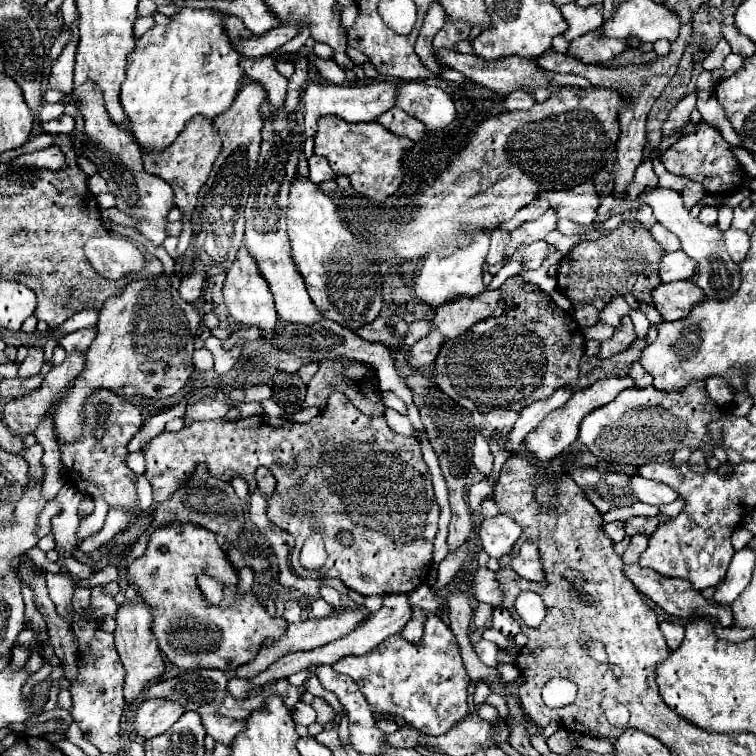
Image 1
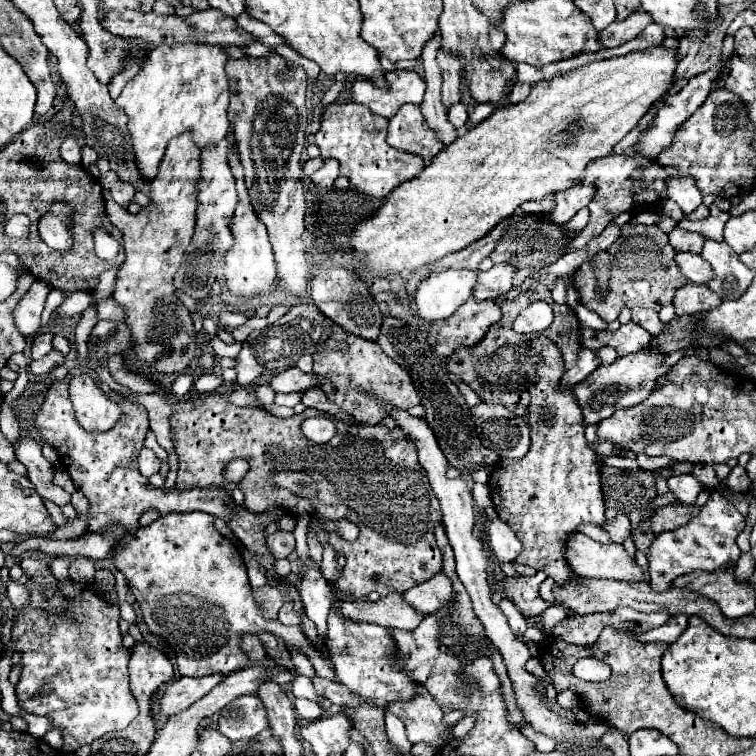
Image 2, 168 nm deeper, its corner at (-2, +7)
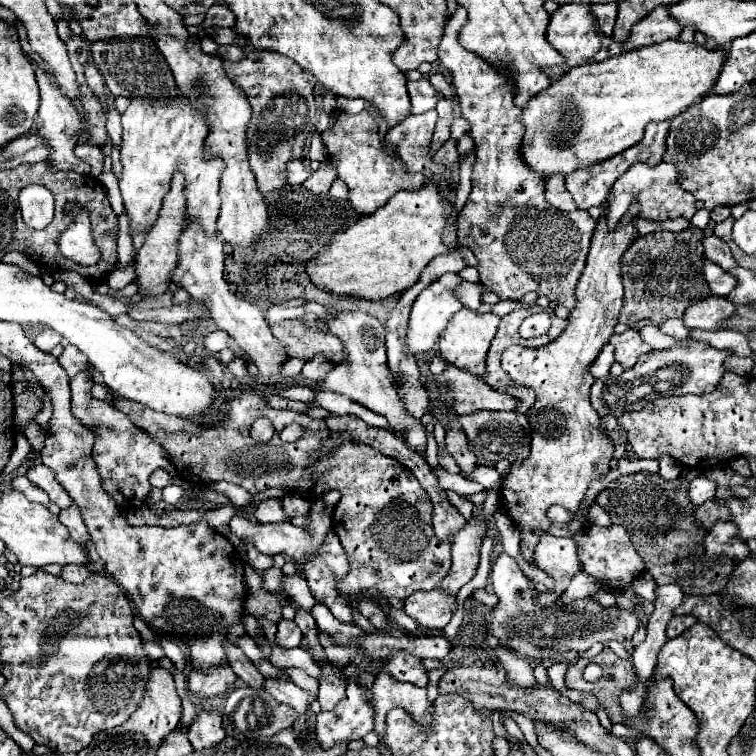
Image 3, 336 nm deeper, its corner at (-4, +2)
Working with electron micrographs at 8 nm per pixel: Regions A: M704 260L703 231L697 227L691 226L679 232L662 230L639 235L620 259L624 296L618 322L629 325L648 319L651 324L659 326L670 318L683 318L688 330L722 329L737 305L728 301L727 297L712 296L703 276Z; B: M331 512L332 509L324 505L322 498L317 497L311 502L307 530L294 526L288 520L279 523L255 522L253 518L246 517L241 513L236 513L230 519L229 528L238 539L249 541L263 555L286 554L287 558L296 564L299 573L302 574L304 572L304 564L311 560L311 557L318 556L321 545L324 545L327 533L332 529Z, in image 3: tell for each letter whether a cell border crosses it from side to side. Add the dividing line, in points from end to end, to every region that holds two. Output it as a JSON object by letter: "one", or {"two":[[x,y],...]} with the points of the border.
{"A":{"two":[[711,296],[694,300],[683,311],[683,317]]},"B":"one"}

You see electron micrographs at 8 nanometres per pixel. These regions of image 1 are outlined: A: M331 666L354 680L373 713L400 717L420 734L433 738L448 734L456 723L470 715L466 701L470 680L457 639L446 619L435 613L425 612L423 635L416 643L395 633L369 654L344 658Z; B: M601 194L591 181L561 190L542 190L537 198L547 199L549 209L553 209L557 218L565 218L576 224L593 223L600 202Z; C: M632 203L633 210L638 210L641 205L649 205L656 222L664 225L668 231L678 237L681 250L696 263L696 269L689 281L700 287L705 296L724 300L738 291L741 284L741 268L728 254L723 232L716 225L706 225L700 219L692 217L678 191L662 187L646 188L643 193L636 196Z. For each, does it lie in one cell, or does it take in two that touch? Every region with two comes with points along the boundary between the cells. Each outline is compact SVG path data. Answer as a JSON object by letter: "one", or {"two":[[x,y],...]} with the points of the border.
{"A":"one","B":"one","C":"one"}

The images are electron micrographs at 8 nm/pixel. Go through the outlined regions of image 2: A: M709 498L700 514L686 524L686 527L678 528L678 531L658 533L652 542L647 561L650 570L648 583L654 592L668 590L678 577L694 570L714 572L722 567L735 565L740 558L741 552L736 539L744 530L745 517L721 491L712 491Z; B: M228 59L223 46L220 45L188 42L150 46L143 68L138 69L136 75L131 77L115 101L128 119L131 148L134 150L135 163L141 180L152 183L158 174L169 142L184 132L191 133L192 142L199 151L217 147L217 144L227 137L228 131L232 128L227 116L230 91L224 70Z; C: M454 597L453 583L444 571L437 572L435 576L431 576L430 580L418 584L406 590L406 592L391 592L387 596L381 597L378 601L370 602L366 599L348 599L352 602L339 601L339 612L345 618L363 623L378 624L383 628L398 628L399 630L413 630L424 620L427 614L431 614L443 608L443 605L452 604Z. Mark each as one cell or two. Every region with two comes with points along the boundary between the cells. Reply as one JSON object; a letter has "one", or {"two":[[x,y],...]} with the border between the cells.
{"A":"one","B":"one","C":{"two":[[403,593],[402,596],[417,611],[426,614]]}}

